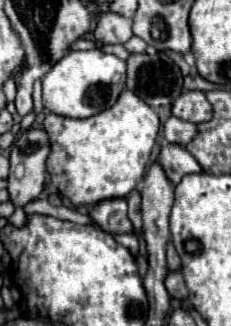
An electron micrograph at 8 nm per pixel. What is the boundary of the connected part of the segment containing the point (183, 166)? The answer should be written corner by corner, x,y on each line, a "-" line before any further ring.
165,145
165,147
161,147
157,161
159,161
159,165
163,167
167,179
173,185
177,185
183,175
201,171
195,157
181,145

